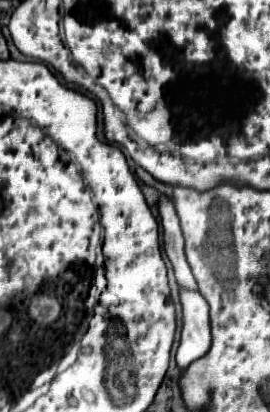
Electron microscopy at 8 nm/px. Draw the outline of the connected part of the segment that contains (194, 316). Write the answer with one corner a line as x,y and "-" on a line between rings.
180,289
182,309
184,309
184,327
182,339
176,353
176,363
184,371
186,365
194,363
210,349
210,319
208,303
198,291

